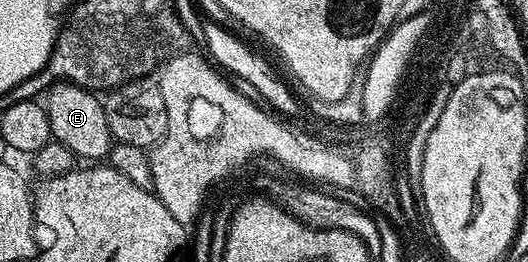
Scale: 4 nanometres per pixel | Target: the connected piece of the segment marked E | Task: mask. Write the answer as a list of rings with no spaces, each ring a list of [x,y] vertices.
[[[59,81],[49,86],[43,97],[43,104],[47,111],[47,119],[51,123],[51,137],[58,141],[65,149],[70,149],[77,157],[82,157],[82,162],[97,163],[108,158],[109,150],[114,144],[113,133],[107,123],[105,102],[96,92],[83,88],[82,85],[73,85],[69,81]]]

